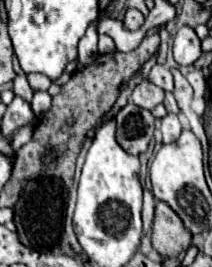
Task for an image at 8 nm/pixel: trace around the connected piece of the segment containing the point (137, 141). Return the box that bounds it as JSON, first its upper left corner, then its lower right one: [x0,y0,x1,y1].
[116,102,156,154]

